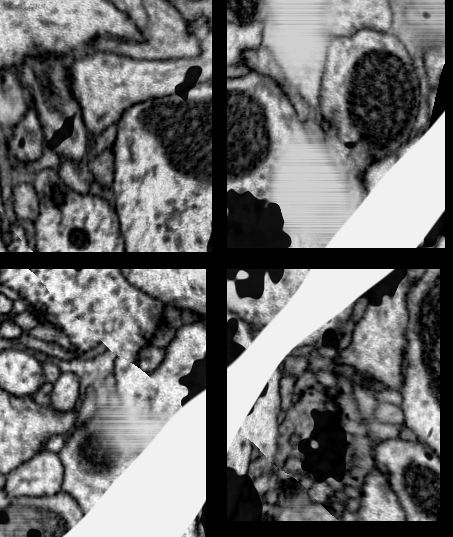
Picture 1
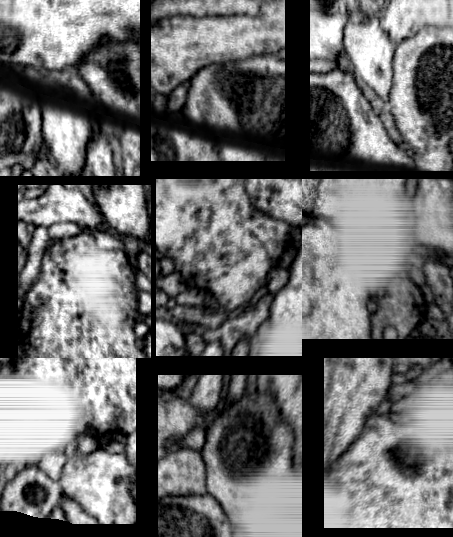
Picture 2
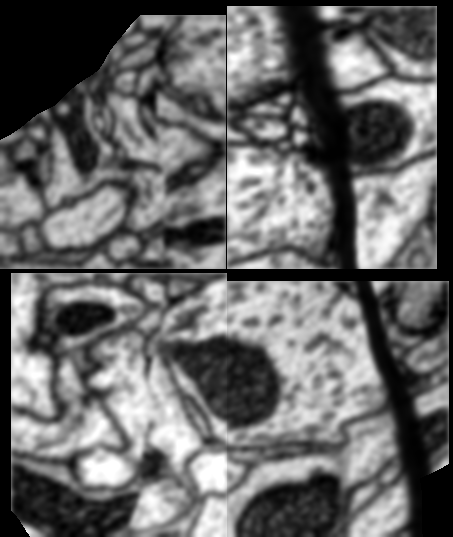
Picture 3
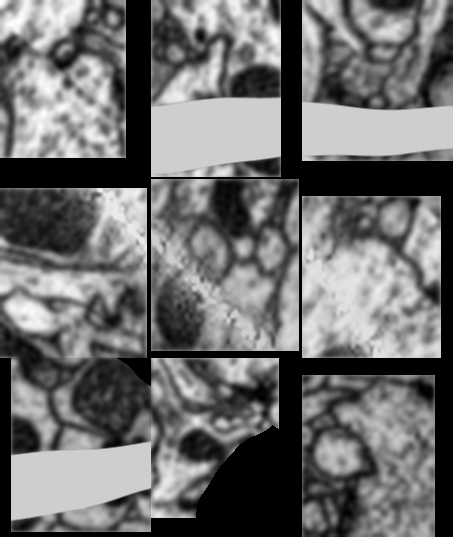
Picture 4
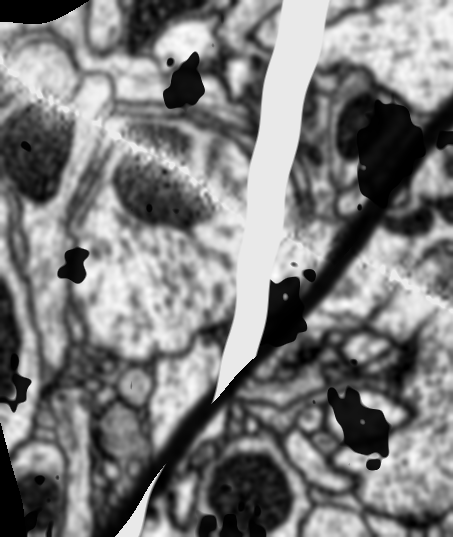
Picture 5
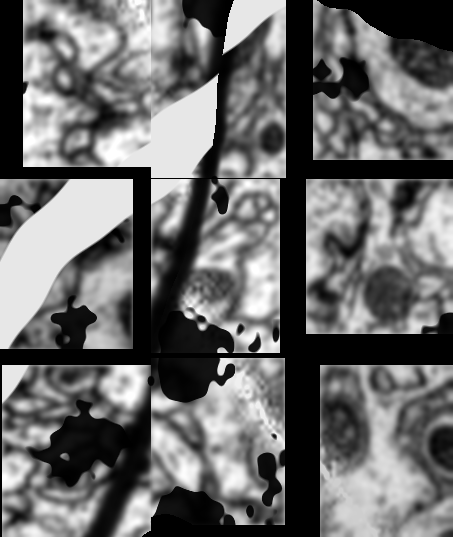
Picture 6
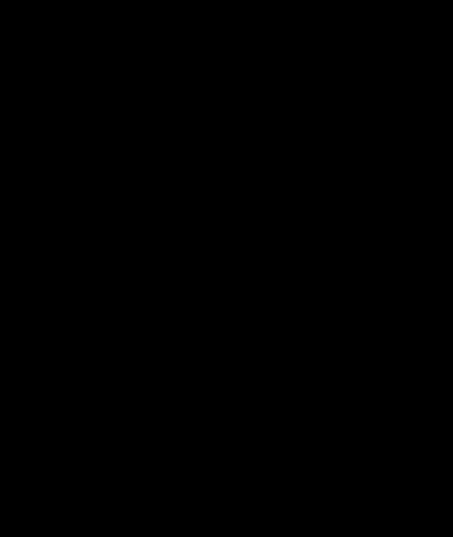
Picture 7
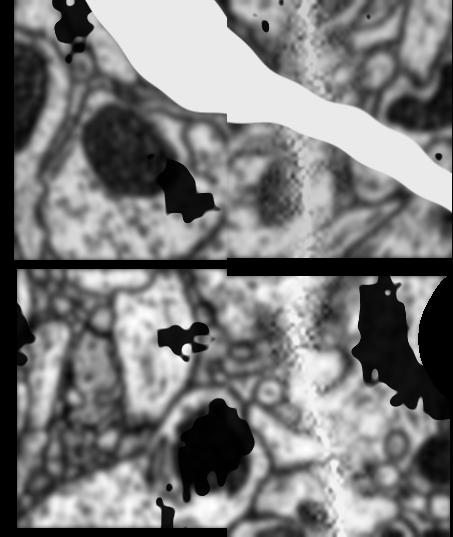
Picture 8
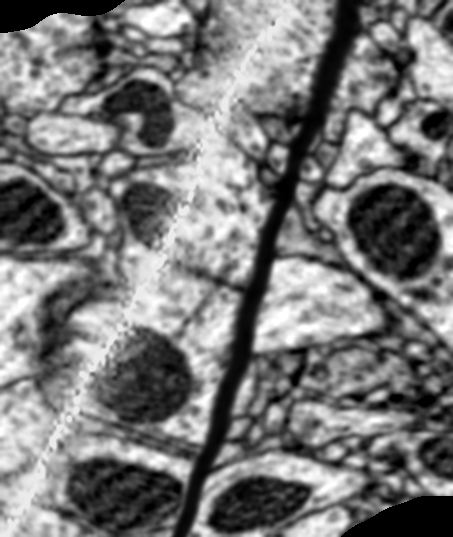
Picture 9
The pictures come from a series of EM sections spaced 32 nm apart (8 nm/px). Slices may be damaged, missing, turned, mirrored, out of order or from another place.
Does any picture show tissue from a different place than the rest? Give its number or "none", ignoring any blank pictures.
6

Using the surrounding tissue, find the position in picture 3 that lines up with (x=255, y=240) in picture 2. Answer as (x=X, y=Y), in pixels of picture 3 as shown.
(x=315, y=222)

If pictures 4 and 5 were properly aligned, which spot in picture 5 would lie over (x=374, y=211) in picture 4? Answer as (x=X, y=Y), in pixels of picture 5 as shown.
(x=112, y=381)

